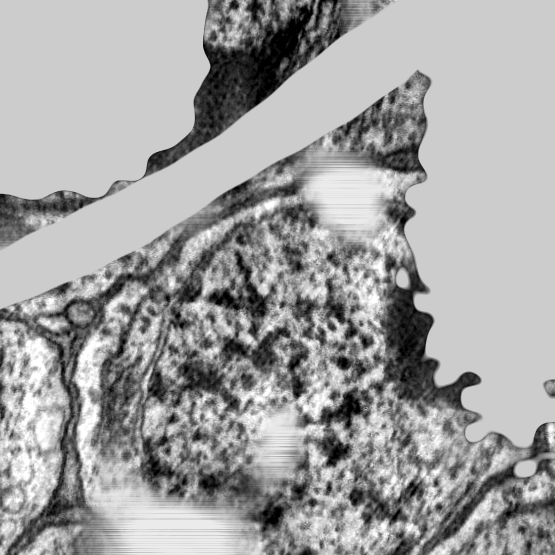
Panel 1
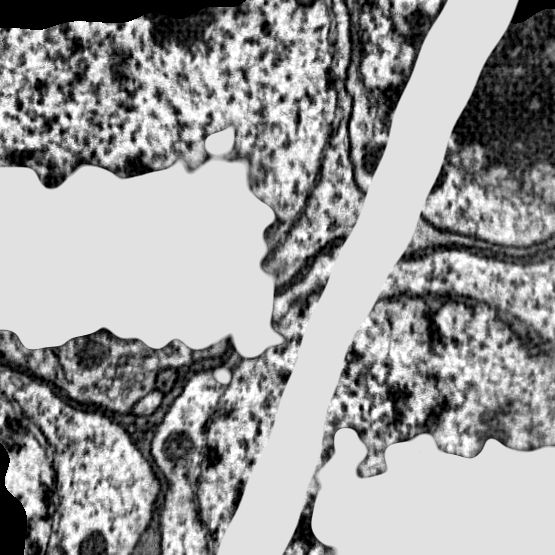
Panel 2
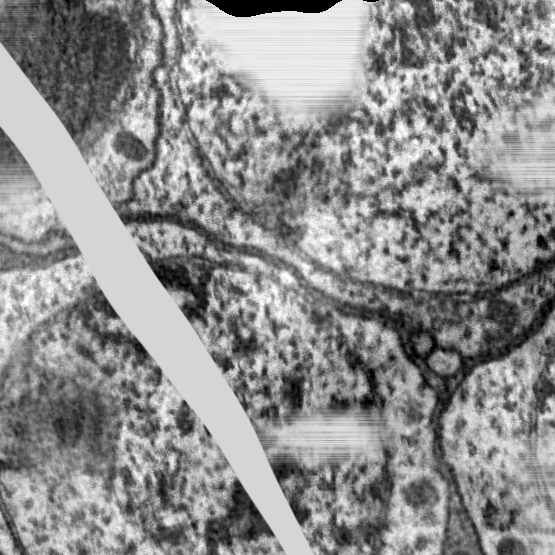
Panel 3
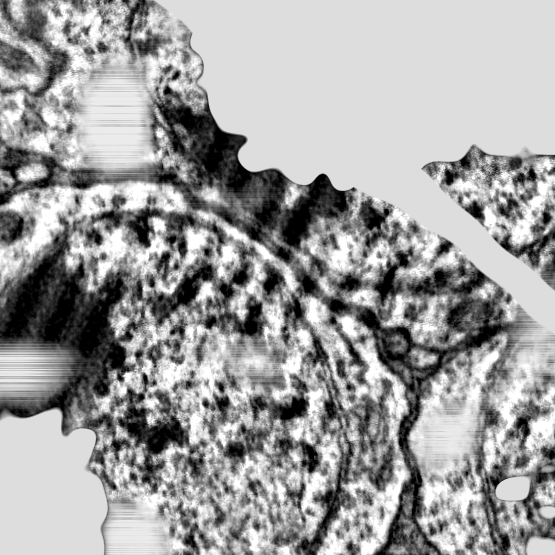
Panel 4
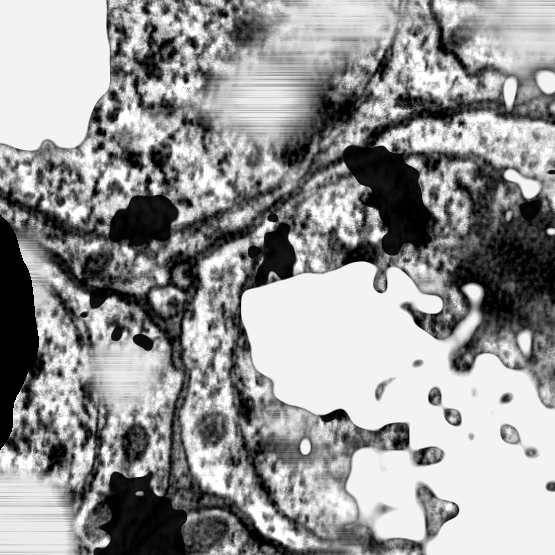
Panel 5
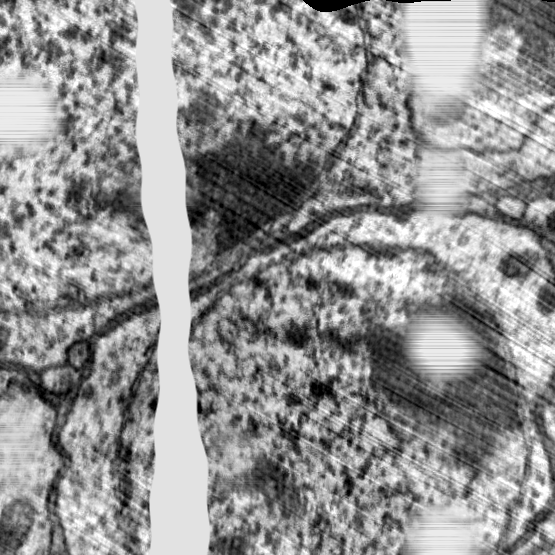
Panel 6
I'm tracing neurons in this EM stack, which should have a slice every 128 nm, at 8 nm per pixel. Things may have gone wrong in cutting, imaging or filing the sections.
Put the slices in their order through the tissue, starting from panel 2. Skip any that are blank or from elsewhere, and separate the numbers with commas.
2, 3, 5, 6, 4, 1

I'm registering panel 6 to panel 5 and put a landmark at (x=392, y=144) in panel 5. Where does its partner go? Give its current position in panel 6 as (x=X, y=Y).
(x=334, y=236)

